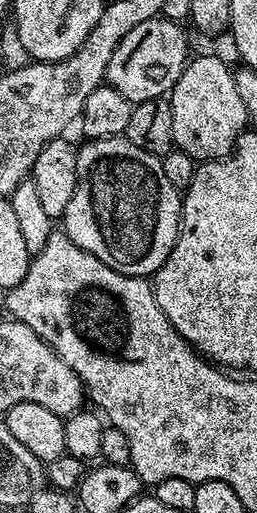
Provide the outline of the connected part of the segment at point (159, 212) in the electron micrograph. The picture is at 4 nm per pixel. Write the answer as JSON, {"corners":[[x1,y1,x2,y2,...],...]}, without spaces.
{"corners":[[124,136,91,138,77,147,76,192,64,215,64,233,84,252,92,252,96,260,104,260,108,268,121,274,146,278,162,267,178,239,178,224,182,220,182,199,179,190,164,176,162,159,157,154,136,148]]}

